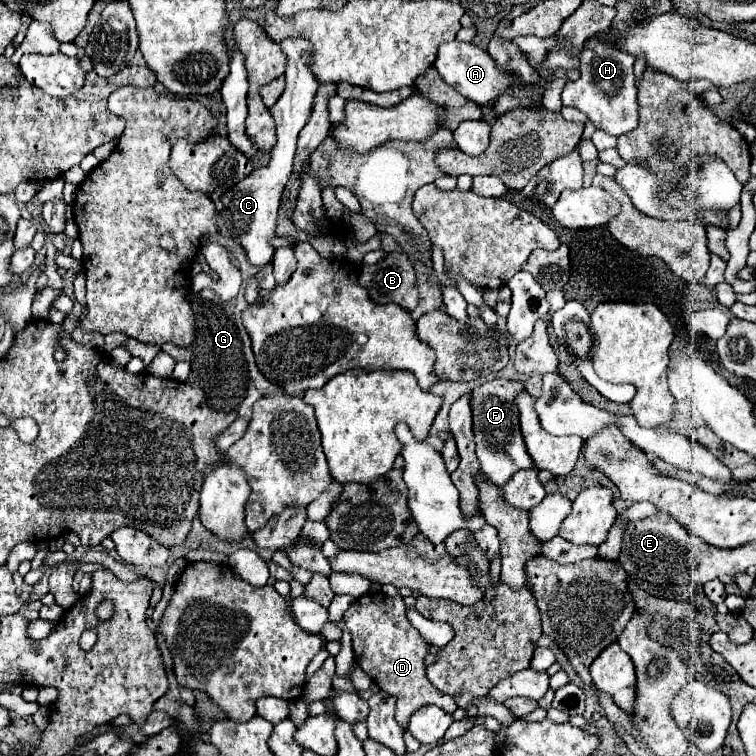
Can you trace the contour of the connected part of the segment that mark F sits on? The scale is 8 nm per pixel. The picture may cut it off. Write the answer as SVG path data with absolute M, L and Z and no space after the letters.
M495 378L491 382L485 382L483 386L475 388L471 408L473 408L473 432L475 432L475 444L477 444L477 456L481 462L481 472L493 480L493 484L505 486L507 480L523 468L533 468L533 462L529 460L525 452L525 442L521 440L519 432L519 410L515 404L517 394L525 390L525 384L521 380L507 380L507 378Z

